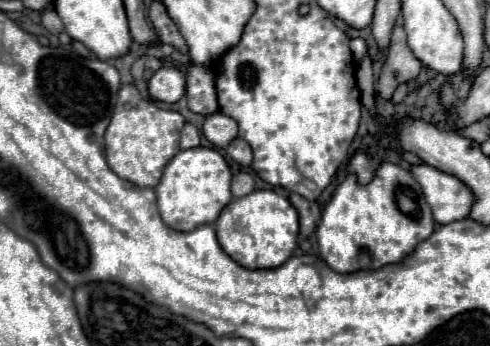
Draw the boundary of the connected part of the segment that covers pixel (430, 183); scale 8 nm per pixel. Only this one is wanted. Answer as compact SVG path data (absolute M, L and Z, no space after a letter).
M414 164L410 172L422 186L424 198L438 224L450 224L450 220L462 220L468 216L474 196L458 178L428 164Z

